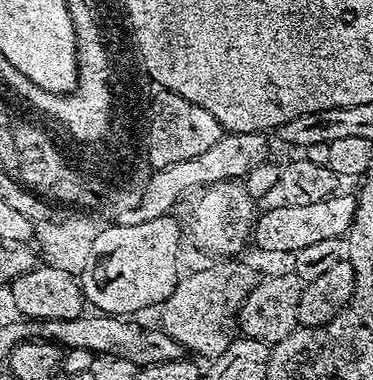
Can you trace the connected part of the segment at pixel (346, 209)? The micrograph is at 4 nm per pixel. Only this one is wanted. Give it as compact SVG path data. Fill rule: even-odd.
M336 193L325 201L317 201L313 205L293 205L284 202L283 207L265 210L255 223L253 243L261 250L300 251L305 245L313 245L317 241L326 241L328 237L346 236L354 224L357 214L357 199L351 195Z

